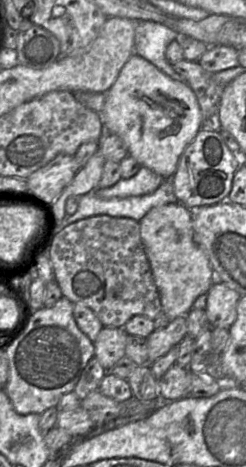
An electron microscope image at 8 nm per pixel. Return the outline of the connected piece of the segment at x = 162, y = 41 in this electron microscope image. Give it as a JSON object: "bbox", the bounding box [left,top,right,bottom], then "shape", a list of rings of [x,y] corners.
{"bbox":[134,21,184,82],"shape":[[[138,21],[135,29],[134,54],[145,58],[172,79],[184,82],[184,78],[165,58],[167,46],[178,36],[177,32],[158,22]]]}

